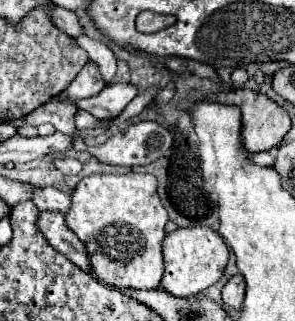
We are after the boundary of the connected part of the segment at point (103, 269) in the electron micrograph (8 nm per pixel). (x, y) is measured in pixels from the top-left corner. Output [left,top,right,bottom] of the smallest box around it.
[66,174,168,292]

